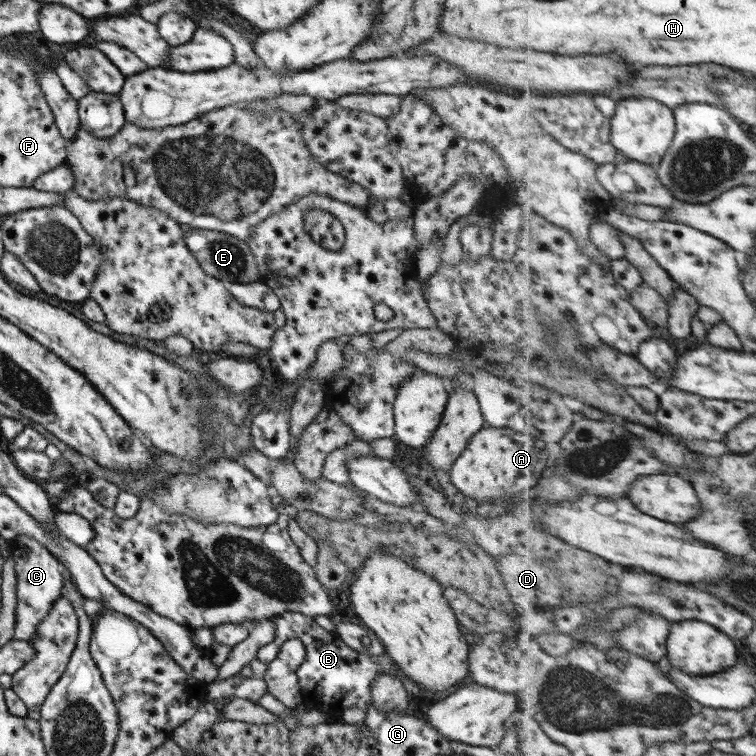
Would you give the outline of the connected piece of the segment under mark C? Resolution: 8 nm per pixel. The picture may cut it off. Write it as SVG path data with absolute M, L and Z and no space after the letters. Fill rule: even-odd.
M15 536L12 539L13 549L10 550L15 575L15 622L13 639L30 640L35 634L35 627L51 608L54 600L61 597L62 570L64 566L29 536Z

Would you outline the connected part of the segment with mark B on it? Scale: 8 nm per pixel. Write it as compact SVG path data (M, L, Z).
M282 612L271 617L276 624L271 642L257 649L256 658L264 665L269 664L278 653L279 647L289 639L299 639L304 646L303 662L297 667L297 684L300 691L300 700L309 709L328 714L337 719L342 710L352 706L364 712L372 704L369 688L377 673L388 674L402 683L412 682L396 667L391 657L385 652L379 656L364 655L349 648L335 632L325 631L319 627L311 616L299 612Z

